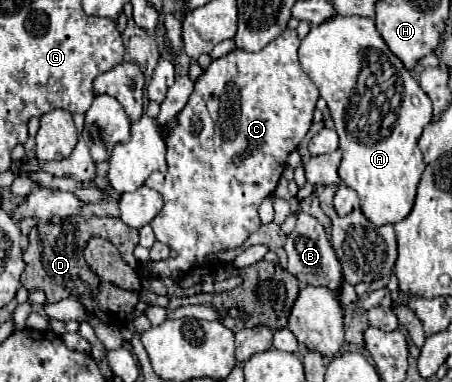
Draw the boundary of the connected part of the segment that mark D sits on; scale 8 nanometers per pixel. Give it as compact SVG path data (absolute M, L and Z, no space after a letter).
M89 218L83 224L39 224L29 230L29 246L23 254L27 268L21 274L21 284L27 290L43 290L47 294L47 302L59 302L63 298L75 298L79 300L85 310L99 318L101 322L113 324L113 326L123 326L123 322L129 318L133 312L135 304L139 302L139 294L119 290L117 286L109 282L101 282L85 264L83 260L83 250L89 238L93 236L103 236L111 244L121 250L121 258L127 264L137 264L133 250L135 244L139 244L139 232L135 228L129 228L127 224L121 222L121 218Z

